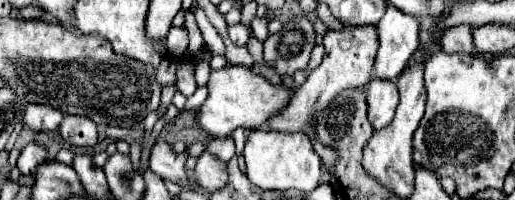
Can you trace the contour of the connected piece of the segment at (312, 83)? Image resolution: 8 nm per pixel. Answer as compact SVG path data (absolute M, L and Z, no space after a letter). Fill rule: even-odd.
M364 26L364 28L342 28L342 30L328 30L324 36L324 60L322 64L312 70L312 74L306 78L306 82L294 92L290 104L274 118L270 118L268 128L270 130L284 130L284 132L306 132L314 140L316 154L322 158L326 154L326 146L322 146L314 134L314 118L320 112L320 108L326 108L332 98L336 98L338 92L348 88L362 88L368 84L372 76L374 56L378 50L378 30L376 26ZM314 116L314 118L312 118Z

